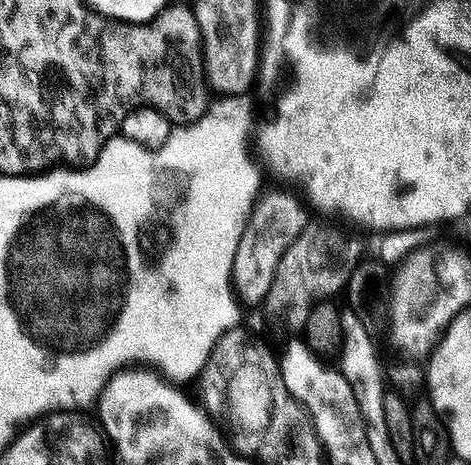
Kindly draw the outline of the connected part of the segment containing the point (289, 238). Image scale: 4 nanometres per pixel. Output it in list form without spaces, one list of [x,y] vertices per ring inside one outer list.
[[[264,191],[251,210],[241,242],[237,242],[237,254],[233,256],[231,287],[240,303],[262,305],[267,299],[273,274],[277,274],[277,262],[291,243],[309,227],[307,212],[309,208],[298,195],[291,192]]]

